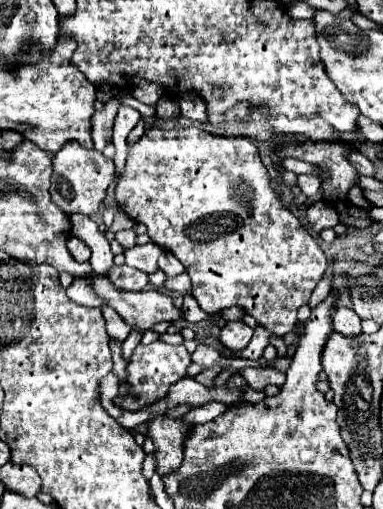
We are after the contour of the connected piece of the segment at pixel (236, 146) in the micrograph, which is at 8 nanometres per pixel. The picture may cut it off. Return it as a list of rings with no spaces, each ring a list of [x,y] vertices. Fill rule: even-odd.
[[[192,126],[184,130],[148,130],[136,144],[130,146],[126,166],[116,184],[118,206],[134,220],[148,228],[148,236],[160,248],[172,252],[190,276],[190,294],[200,308],[216,316],[224,308],[240,306],[256,318],[258,328],[239,358],[260,360],[270,336],[284,338],[296,326],[296,312],[308,304],[312,290],[326,270],[326,254],[316,244],[314,236],[302,228],[294,212],[282,204],[280,196],[270,184],[270,174],[260,160],[258,148],[248,140],[248,160],[242,156],[240,140],[208,136],[202,128]]]

